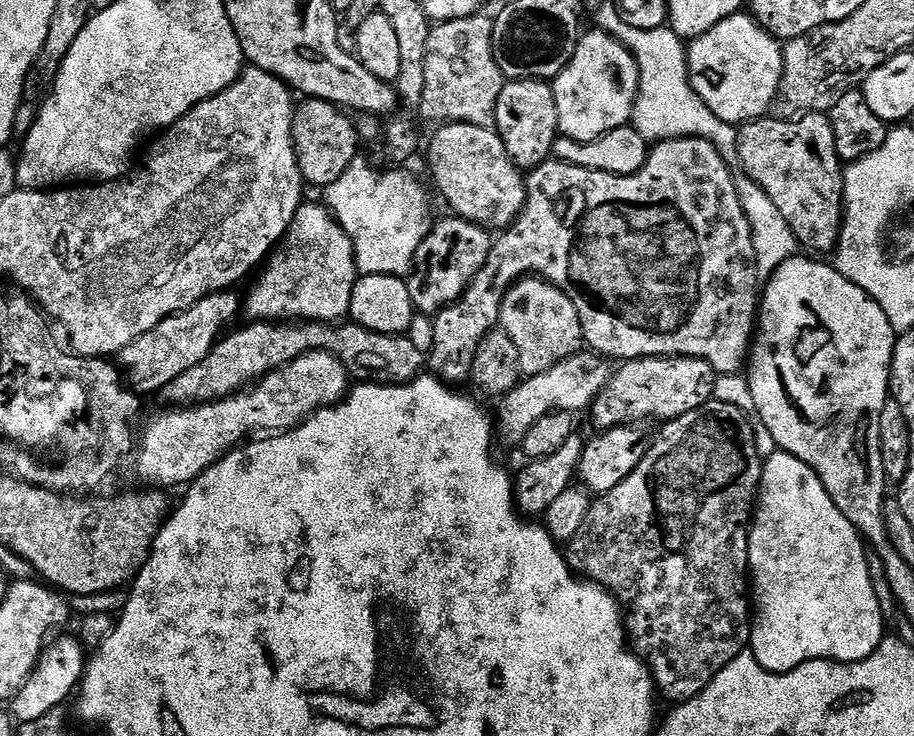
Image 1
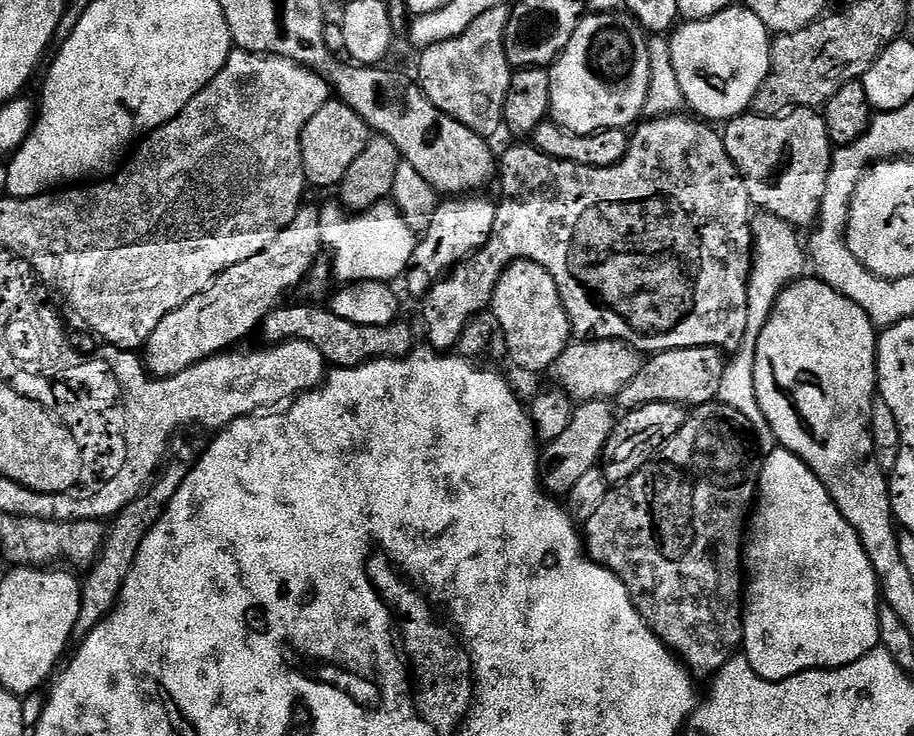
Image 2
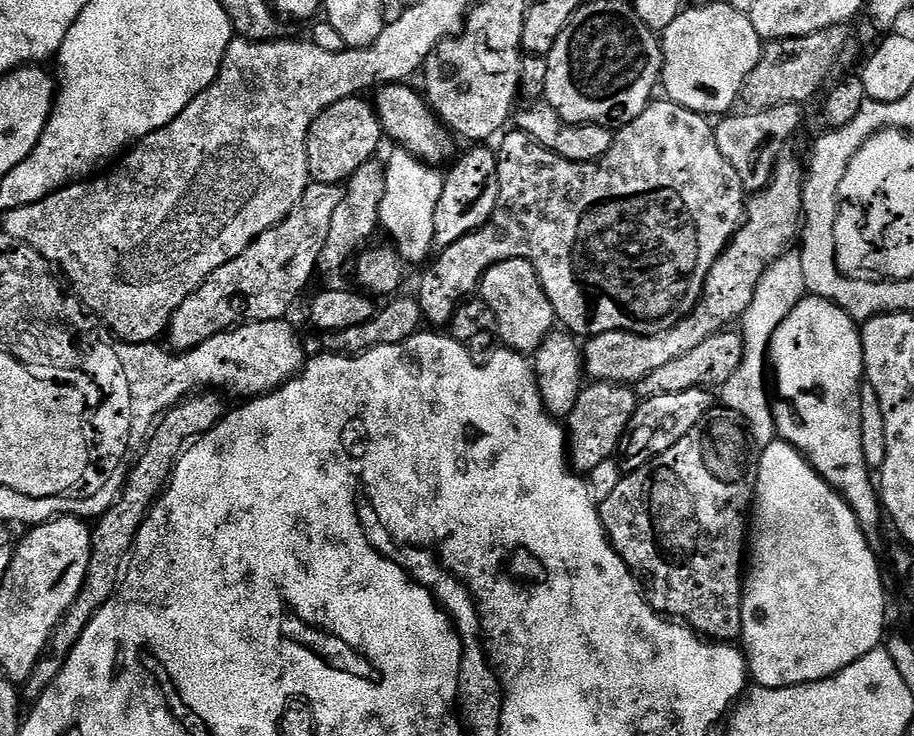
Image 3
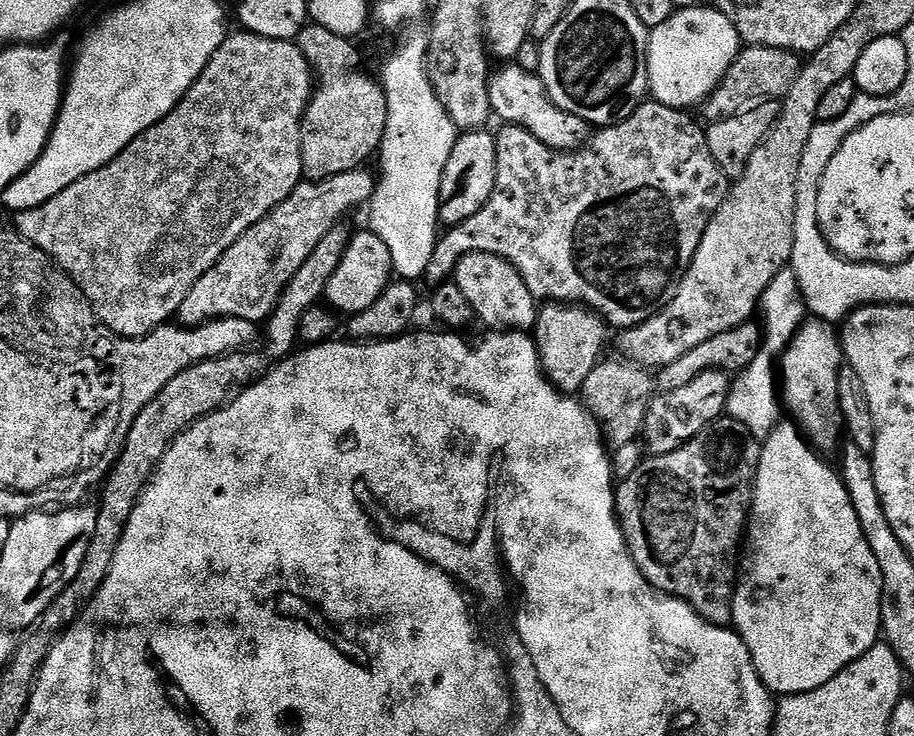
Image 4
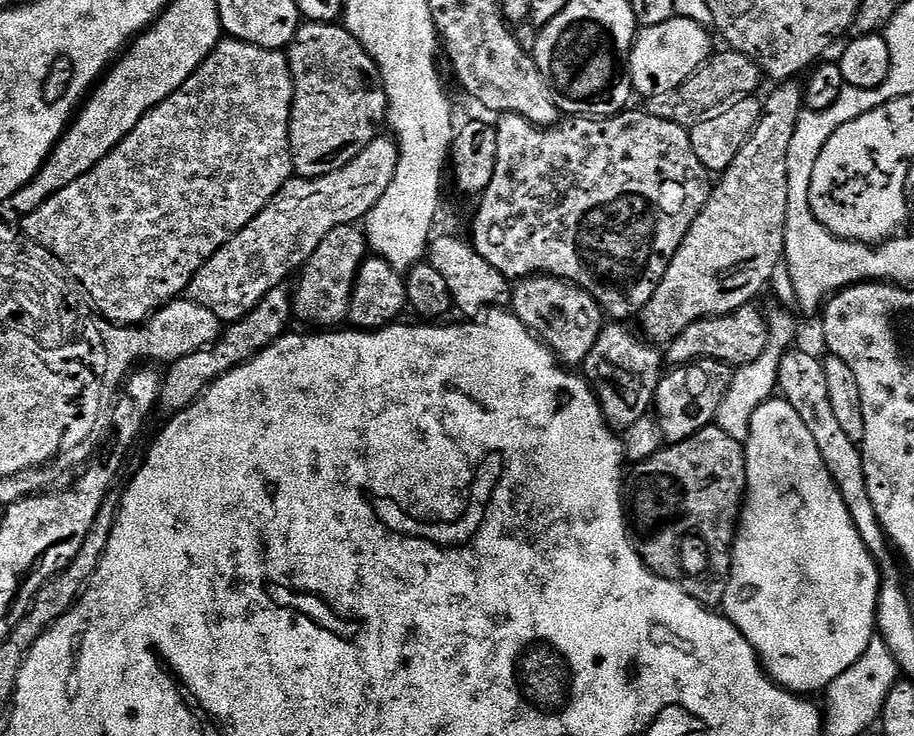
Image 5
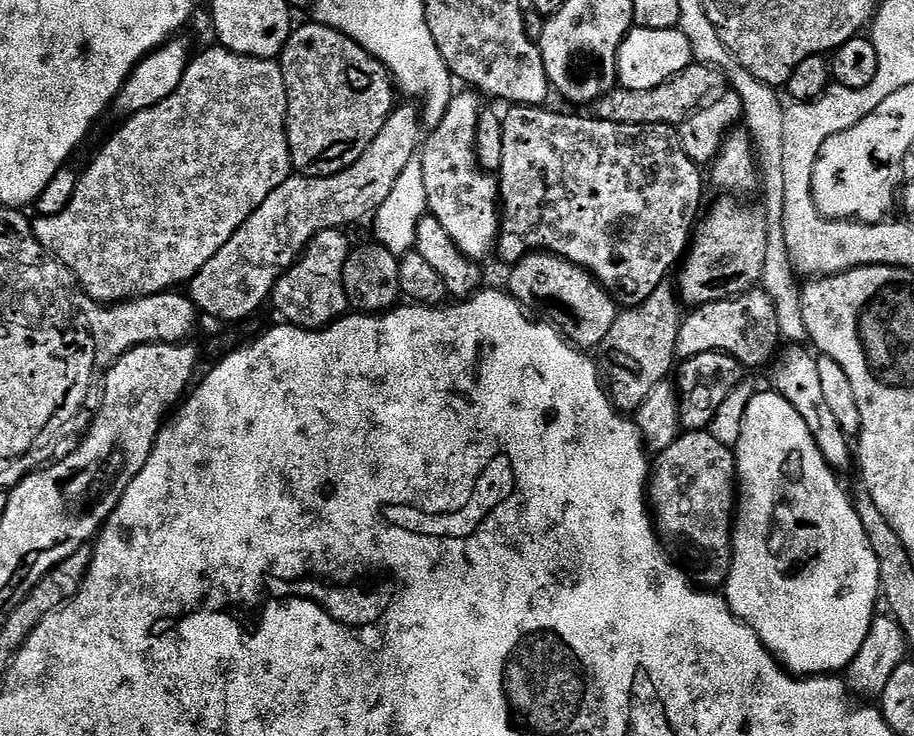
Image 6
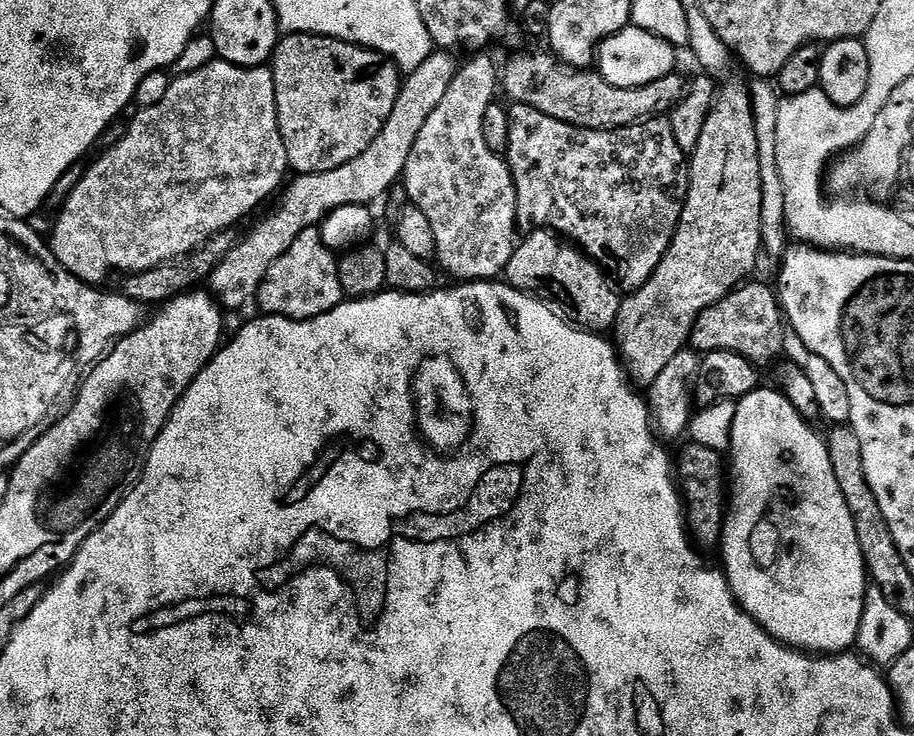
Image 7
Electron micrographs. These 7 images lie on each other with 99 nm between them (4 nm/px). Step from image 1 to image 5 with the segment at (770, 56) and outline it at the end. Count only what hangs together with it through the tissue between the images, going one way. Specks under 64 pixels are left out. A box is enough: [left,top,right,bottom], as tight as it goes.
[628,16,713,98]

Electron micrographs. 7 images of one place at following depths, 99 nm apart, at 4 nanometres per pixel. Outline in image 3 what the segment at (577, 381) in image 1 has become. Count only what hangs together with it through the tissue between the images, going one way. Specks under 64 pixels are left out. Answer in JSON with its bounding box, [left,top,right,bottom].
[582,158,806,386]

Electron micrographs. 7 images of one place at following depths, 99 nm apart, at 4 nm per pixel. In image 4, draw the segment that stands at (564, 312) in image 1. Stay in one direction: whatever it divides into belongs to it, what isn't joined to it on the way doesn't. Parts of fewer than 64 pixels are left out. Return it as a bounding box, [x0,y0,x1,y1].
[454,252,538,330]

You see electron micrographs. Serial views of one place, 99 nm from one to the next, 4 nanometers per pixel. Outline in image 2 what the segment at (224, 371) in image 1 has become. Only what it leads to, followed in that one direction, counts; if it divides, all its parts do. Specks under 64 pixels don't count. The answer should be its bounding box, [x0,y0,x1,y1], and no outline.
[259,304,412,368]

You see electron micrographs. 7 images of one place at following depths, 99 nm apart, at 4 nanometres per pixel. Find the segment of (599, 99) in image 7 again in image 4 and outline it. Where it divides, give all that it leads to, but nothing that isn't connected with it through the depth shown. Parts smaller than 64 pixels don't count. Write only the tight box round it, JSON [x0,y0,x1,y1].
[702,47,801,121]

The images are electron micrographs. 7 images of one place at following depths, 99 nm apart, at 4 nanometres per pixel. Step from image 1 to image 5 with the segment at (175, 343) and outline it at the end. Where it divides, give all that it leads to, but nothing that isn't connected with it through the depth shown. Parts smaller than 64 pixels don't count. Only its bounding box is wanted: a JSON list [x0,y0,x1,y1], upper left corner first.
[186,134,399,322]

